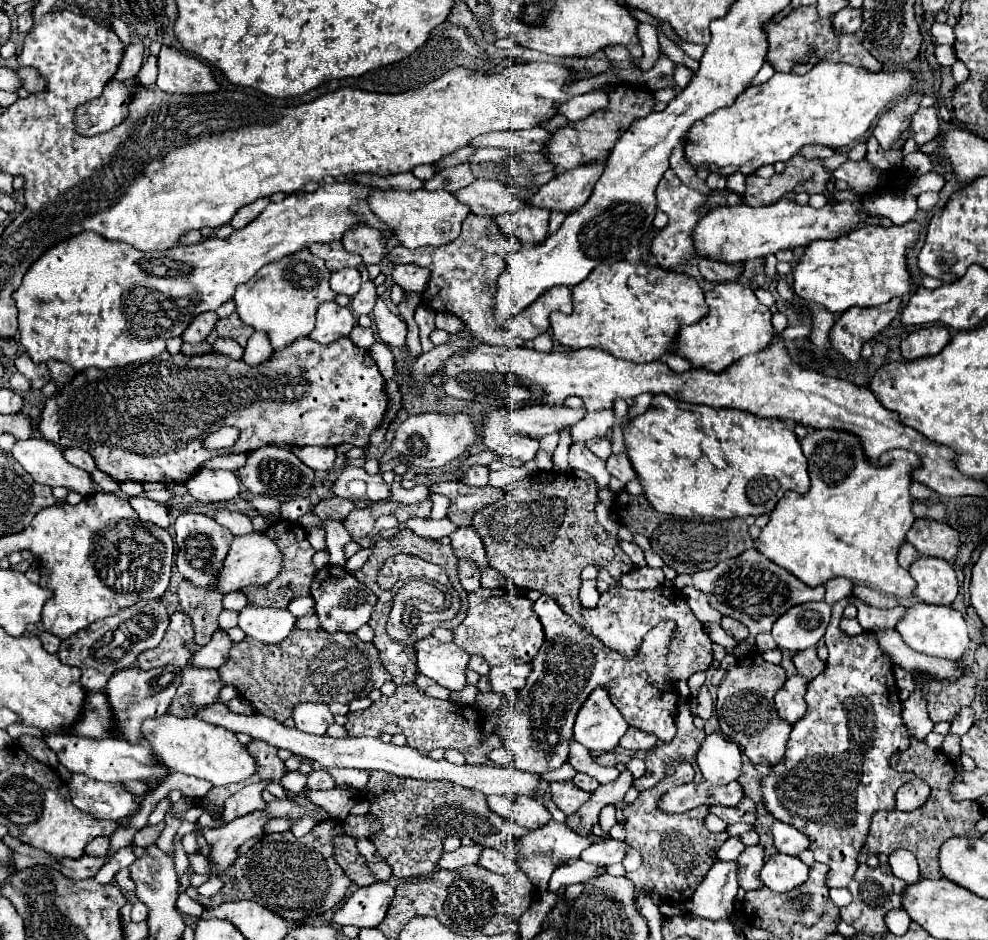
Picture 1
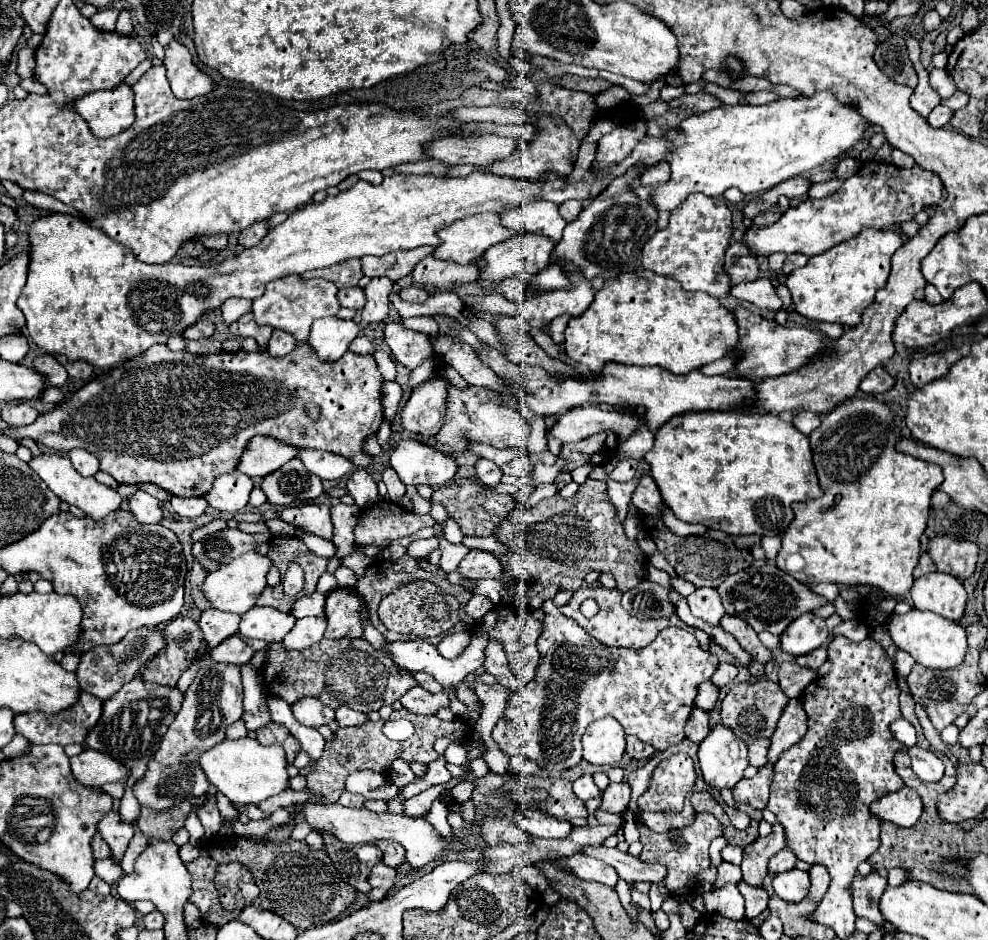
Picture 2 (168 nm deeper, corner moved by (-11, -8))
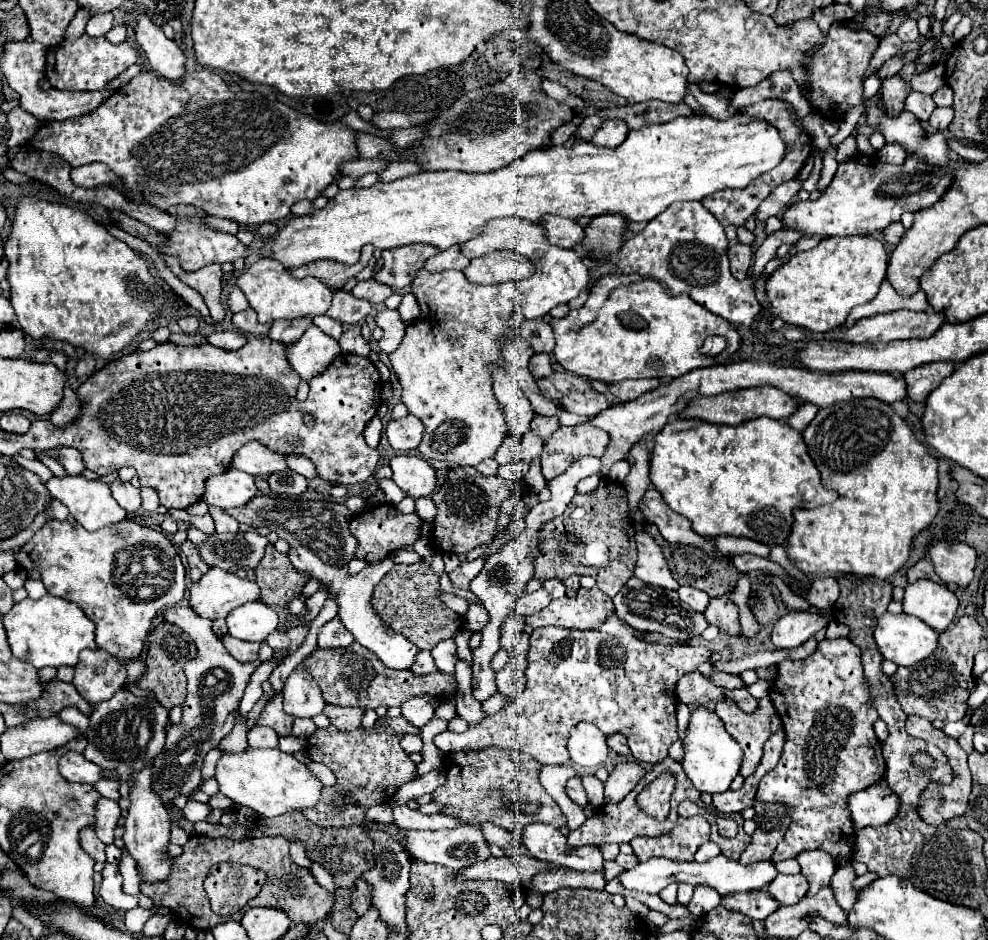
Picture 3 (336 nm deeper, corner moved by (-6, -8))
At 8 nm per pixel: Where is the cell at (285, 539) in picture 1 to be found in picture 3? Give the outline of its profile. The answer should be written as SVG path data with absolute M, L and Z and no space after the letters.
M268 543L268 547L264 551L264 559L256 567L254 577L256 577L256 583L260 587L260 601L264 605L268 605L268 607L274 607L274 609L286 607L294 597L298 597L302 593L302 587L308 583L308 575L300 573L292 565L292 561L288 559L288 555L286 553L278 553L272 543Z

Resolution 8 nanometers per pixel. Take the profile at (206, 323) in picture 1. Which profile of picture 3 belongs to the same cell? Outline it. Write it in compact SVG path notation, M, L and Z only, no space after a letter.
M182 317L178 319L178 325L184 333L198 333L198 327L200 327L200 319L198 317Z

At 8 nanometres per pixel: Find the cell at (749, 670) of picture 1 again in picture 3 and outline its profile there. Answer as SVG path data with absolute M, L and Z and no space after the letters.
M770 697L758 701L758 709L754 713L744 713L732 699L720 699L716 703L716 715L724 721L728 733L740 743L744 757L740 775L748 777L756 771L762 747L770 737L770 721L776 715L776 707Z

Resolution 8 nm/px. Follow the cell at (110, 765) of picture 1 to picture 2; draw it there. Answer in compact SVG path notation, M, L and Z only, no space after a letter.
M93 749L71 757L71 771L79 783L89 787L101 787L105 783L129 779L129 771L125 765Z

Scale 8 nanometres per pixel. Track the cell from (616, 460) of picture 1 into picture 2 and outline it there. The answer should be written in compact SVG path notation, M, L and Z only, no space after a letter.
M649 473L643 475L643 479L639 481L639 485L633 493L633 505L649 517L661 517L663 515L663 509L667 505L661 499L661 493L657 491L657 485L653 483L653 477Z

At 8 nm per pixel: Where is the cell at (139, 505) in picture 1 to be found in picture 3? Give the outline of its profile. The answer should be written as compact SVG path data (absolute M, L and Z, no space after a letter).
M116 479L116 481L110 485L110 489L112 489L114 499L126 509L128 515L132 515L132 513L136 513L136 511L140 509L140 505L142 505L140 489L132 487L130 483L122 483L120 479Z

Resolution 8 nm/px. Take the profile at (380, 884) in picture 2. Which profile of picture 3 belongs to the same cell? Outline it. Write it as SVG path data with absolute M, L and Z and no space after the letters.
M362 877L356 879L356 889L352 895L352 907L358 915L364 915L372 905L372 887Z

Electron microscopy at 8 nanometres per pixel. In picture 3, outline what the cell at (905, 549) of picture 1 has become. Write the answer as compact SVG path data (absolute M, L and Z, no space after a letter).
M926 557L926 559L920 559L918 563L914 563L914 565L908 569L906 577L908 577L908 583L918 581L918 579L938 581L938 575L936 575L936 571L934 571L934 565L932 565L932 561L930 561L928 557Z

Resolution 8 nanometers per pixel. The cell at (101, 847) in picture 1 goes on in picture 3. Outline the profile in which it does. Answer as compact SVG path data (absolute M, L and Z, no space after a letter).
M84 827L84 829L80 831L80 843L82 843L84 851L86 851L94 861L100 861L100 863L106 861L106 855L104 855L104 847L106 847L106 845L98 839L94 827L88 827L88 829Z

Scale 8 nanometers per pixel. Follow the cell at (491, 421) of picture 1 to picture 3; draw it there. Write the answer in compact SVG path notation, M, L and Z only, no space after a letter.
M424 269L412 281L412 293L420 303L420 317L414 325L406 327L406 335L396 351L388 355L392 369L402 385L402 401L408 407L408 413L422 419L426 431L418 451L426 459L440 459L450 461L454 465L476 465L486 457L492 457L504 437L510 433L504 407L496 401L492 391L492 377L486 369L488 363L502 365L500 359L500 343L498 337L506 333L516 333L520 339L528 341L534 351L538 353L552 353L554 349L554 333L552 325L544 319L526 319L522 325L514 325L510 319L510 311L514 309L514 301L520 299L520 291L516 289L514 281L496 283L496 285L478 285L470 283L464 273L460 271L442 271L442 273L428 273Z

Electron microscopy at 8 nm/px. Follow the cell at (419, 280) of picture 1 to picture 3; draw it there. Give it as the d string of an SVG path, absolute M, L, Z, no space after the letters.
M452 245L450 249L446 251L440 251L438 255L430 257L426 263L424 263L424 269L426 271L446 271L446 269L458 269L458 271L464 271L468 267L468 259L460 255L460 245Z

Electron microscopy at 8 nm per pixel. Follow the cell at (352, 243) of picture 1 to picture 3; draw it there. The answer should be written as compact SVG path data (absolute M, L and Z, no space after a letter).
M408 245L382 253L382 269L372 275L374 281L394 289L404 289L422 269L424 261L438 253L432 245Z

